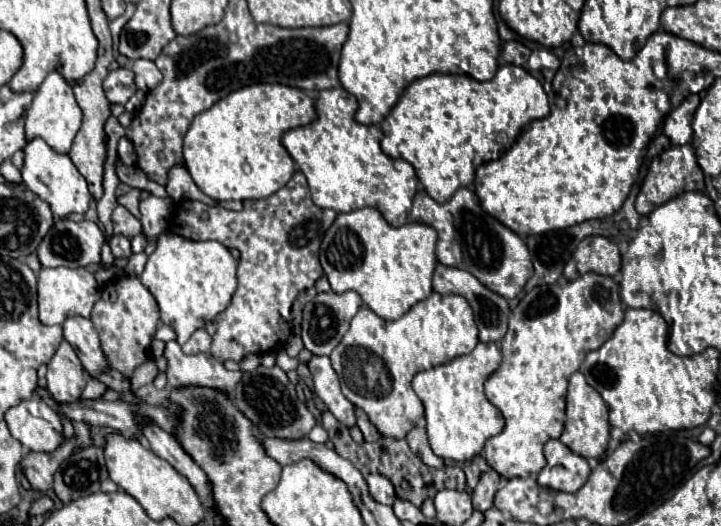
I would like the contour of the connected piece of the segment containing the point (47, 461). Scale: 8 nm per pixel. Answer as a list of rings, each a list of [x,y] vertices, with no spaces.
[[[61,444],[57,450],[53,452],[29,452],[25,454],[21,466],[23,466],[23,472],[31,484],[33,490],[39,490],[39,492],[49,492],[53,486],[53,474],[55,470],[59,468],[59,464],[69,458],[73,452],[71,446]]]

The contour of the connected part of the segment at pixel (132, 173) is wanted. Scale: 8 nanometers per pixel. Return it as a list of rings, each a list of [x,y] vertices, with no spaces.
[[[121,162],[115,164],[115,170],[117,170],[117,176],[123,184],[129,184],[131,188],[139,188],[139,190],[147,190],[151,192],[153,196],[167,196],[165,192],[165,186],[153,182],[143,170],[139,170],[137,166],[125,166]]]

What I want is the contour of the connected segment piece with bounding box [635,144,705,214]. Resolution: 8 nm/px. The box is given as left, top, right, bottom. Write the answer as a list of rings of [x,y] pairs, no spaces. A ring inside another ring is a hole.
[[[683,144],[683,146],[671,146],[667,150],[663,150],[657,158],[653,158],[649,172],[643,180],[643,186],[639,190],[635,208],[639,214],[649,214],[653,212],[653,208],[665,204],[667,200],[675,198],[677,194],[683,194],[687,190],[703,190],[703,172],[695,160],[695,150],[691,144]]]

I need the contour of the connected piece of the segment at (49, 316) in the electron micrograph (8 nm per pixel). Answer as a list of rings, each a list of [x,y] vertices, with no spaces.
[[[41,268],[39,272],[39,320],[43,324],[63,324],[71,316],[89,318],[93,304],[99,300],[99,286],[95,276],[85,268]]]

